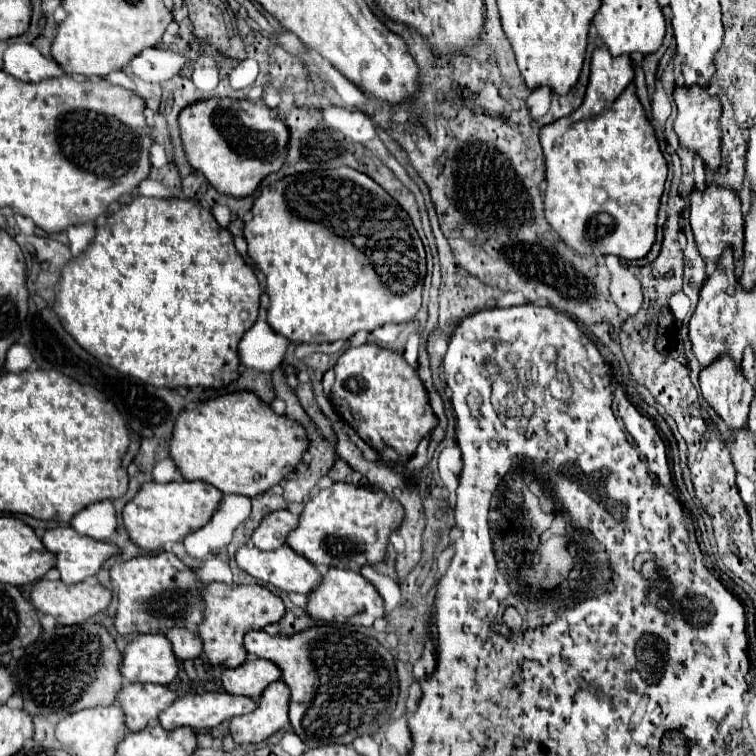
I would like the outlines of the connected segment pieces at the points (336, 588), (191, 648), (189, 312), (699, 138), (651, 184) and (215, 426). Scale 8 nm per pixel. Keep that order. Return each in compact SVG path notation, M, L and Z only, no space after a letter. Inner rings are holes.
M330 567L328 573L322 577L322 583L312 593L308 593L306 613L316 621L326 621L326 623L346 621L358 627L372 627L376 617L384 617L384 603L382 597L376 593L374 585L360 573L350 569Z
M172 627L172 629L166 629L166 639L172 643L172 649L174 649L174 655L178 659L196 659L200 657L200 637L188 629L178 629L178 627Z
M138 195L132 203L122 205L116 213L112 213L106 219L104 227L96 227L96 235L94 235L94 241L90 243L90 247L64 265L60 281L56 283L54 313L58 315L62 327L74 337L74 341L82 349L86 349L92 357L96 357L104 365L114 367L116 371L120 371L124 375L136 377L136 379L140 379L148 385L156 385L156 387L180 387L180 385L198 387L198 385L202 385L202 387L218 389L218 387L232 383L238 377L238 367L240 367L238 343L240 343L244 331L248 331L258 317L260 293L262 291L260 291L258 279L256 279L252 267L248 267L246 261L242 259L242 255L236 251L230 231L220 227L208 209L204 209L198 201L192 201L192 199L174 199L174 197L162 199L162 197Z
M680 87L674 91L674 101L678 107L678 117L674 121L674 131L680 139L680 143L690 149L694 155L698 155L706 169L716 171L720 167L720 101L718 97L710 97L706 89L702 87Z
M606 47L594 51L584 103L566 117L566 123L562 117L540 131L548 181L544 191L546 221L580 255L598 251L630 261L646 257L656 237L658 205L668 167L634 93L628 55L612 57ZM566 123L572 123L572 127L566 127Z
M234 391L218 397L210 397L198 403L194 409L184 409L176 417L172 439L170 439L170 459L186 481L204 481L214 485L222 493L236 493L246 497L256 497L272 485L278 485L294 467L302 461L302 453L308 447L304 429L290 419L276 415L270 405L260 401L250 391Z

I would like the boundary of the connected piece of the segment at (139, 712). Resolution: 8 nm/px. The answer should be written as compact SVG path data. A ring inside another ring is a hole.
M124 683L118 691L116 703L124 711L124 723L130 731L144 729L150 721L156 721L158 713L164 711L176 699L176 693L164 685L148 683Z

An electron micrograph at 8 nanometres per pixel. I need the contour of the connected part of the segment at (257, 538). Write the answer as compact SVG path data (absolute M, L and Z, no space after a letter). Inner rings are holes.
M286 509L272 511L272 513L264 515L258 529L252 533L252 543L264 551L276 549L276 547L284 545L288 531L292 531L292 527L296 527L296 523L298 523L298 515L292 515Z

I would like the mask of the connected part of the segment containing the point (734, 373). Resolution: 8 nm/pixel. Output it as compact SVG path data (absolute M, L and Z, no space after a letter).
M720 359L720 363L704 367L700 371L700 389L706 403L732 431L746 427L754 395L752 387L744 383L740 367L736 367L732 359Z

